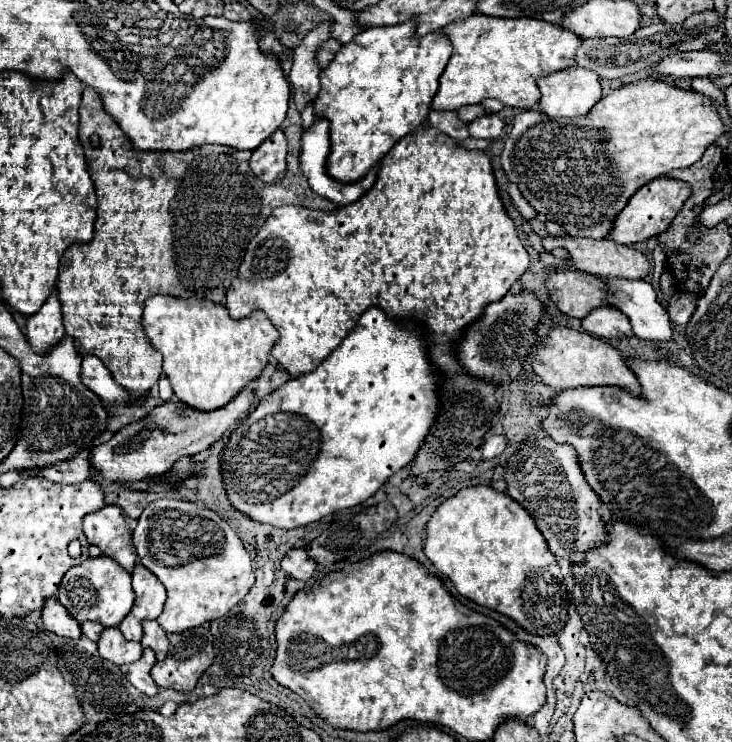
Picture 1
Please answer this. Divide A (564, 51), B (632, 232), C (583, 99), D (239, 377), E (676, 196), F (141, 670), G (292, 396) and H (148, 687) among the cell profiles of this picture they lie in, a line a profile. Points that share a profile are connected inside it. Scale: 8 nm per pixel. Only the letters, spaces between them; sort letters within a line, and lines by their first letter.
A
B E
C
D
F H
G

